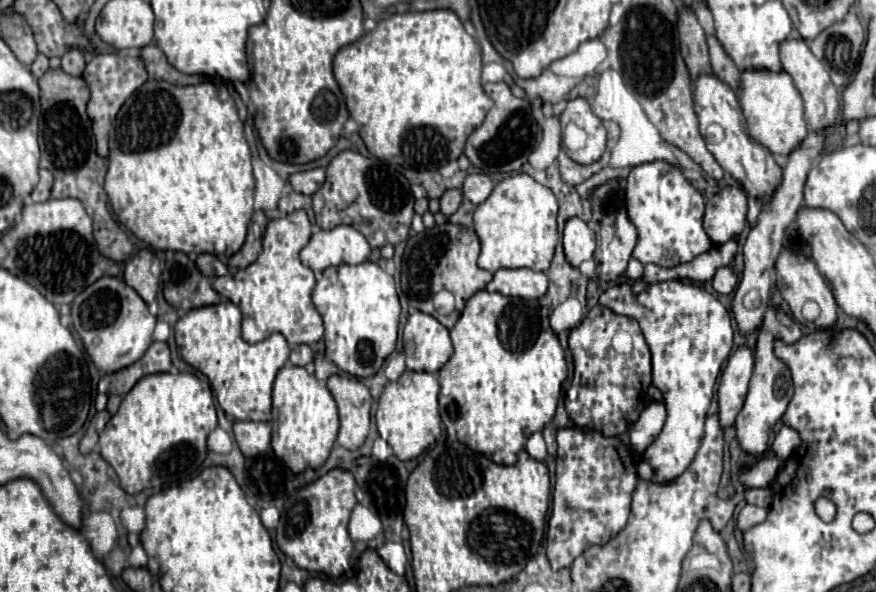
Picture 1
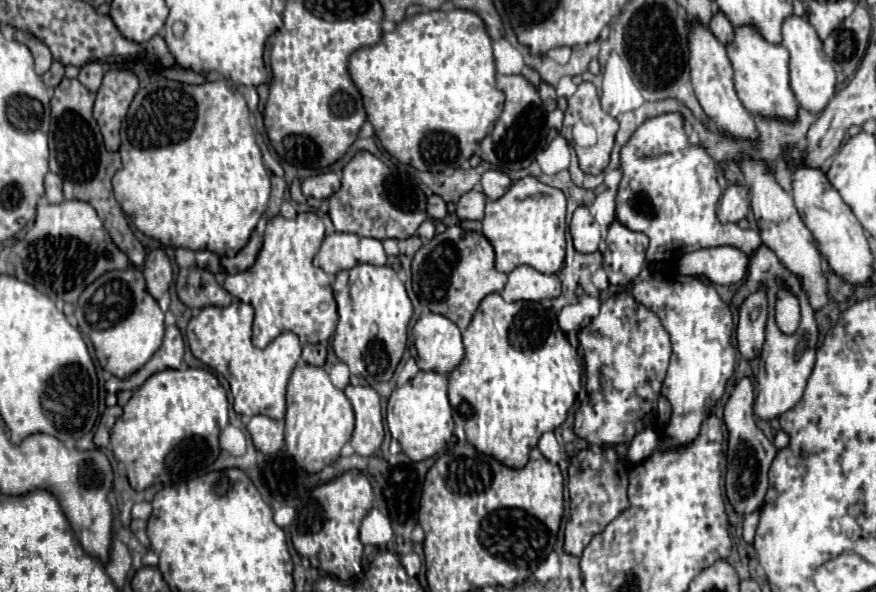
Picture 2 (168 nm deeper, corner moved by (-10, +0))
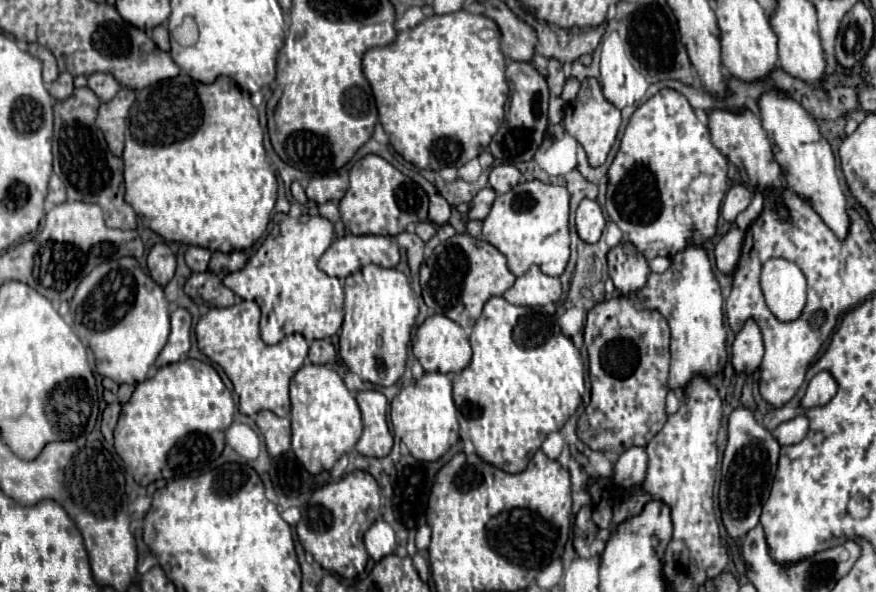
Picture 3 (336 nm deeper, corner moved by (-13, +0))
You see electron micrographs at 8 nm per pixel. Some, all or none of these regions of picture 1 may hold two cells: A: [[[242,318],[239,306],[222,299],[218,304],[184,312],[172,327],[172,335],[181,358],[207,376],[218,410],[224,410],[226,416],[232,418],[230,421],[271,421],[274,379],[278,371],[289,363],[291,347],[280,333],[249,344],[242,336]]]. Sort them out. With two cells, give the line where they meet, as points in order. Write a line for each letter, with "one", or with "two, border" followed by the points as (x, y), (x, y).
A: one

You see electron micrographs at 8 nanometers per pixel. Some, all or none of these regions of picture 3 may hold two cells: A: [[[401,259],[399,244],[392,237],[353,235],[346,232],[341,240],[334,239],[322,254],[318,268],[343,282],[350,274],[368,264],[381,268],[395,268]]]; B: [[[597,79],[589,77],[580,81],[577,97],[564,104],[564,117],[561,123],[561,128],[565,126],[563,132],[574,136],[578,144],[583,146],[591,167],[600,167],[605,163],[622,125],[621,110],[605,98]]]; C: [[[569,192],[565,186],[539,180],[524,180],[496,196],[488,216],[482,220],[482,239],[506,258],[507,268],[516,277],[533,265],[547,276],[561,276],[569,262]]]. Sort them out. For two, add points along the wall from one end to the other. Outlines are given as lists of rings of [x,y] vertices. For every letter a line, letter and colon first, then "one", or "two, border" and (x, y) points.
A: one
B: one
C: one

